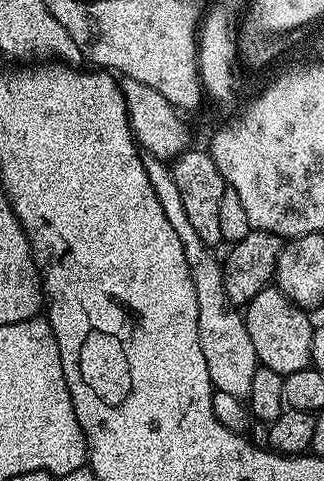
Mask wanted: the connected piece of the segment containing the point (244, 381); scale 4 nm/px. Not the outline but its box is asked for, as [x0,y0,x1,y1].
[141,151,259,399]

